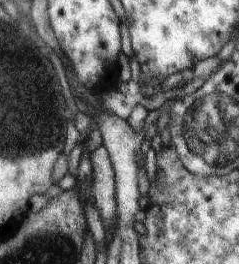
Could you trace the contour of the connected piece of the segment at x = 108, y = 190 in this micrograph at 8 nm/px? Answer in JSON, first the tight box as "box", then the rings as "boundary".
{"box":[91,144,117,224],"boundary":[[[105,144],[93,148],[91,152],[93,164],[93,198],[95,206],[101,212],[105,224],[111,222],[117,212],[117,186],[115,186],[115,168]]]}

